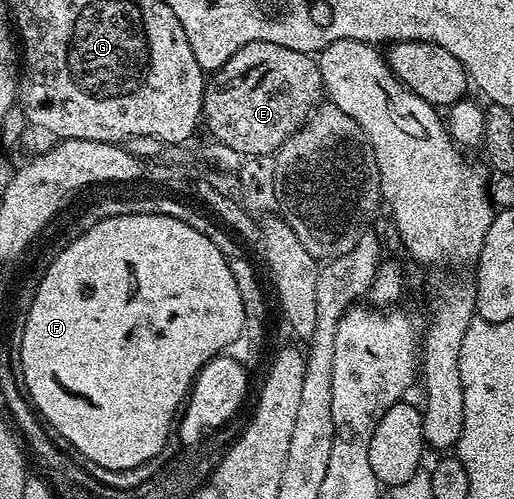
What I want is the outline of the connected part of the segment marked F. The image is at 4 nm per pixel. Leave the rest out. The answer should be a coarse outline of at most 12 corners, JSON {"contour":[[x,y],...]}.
{"contour":[[115,216],[39,275],[26,396],[88,464],[168,446],[242,331],[229,260]]}

